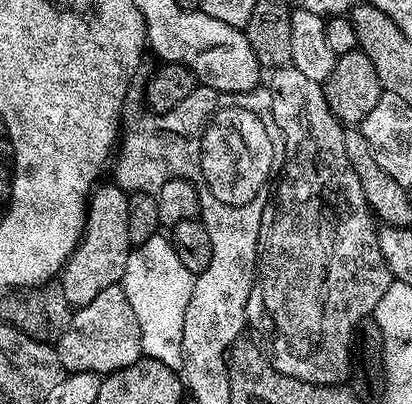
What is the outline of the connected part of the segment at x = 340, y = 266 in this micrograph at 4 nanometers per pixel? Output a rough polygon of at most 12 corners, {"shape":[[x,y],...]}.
{"shape":[[267,74],[280,209],[255,288],[287,377],[339,386],[394,278],[323,84]]}

